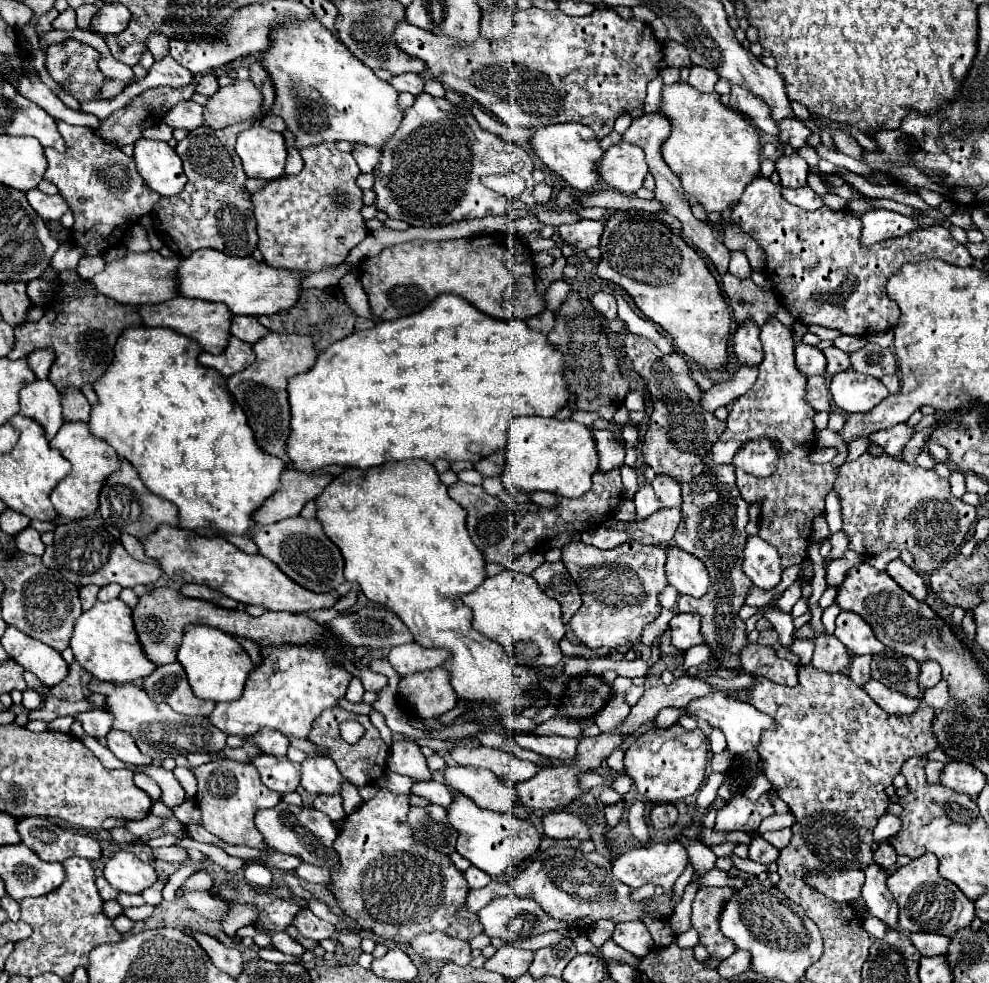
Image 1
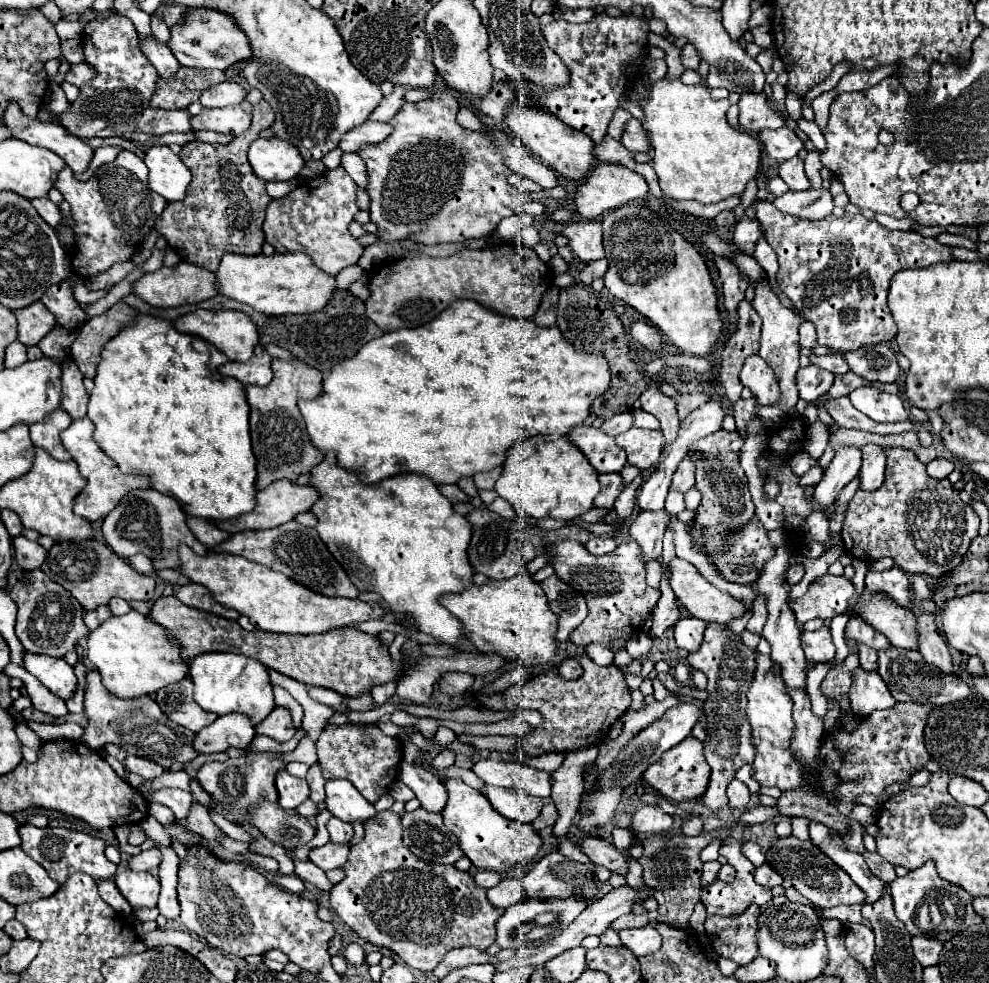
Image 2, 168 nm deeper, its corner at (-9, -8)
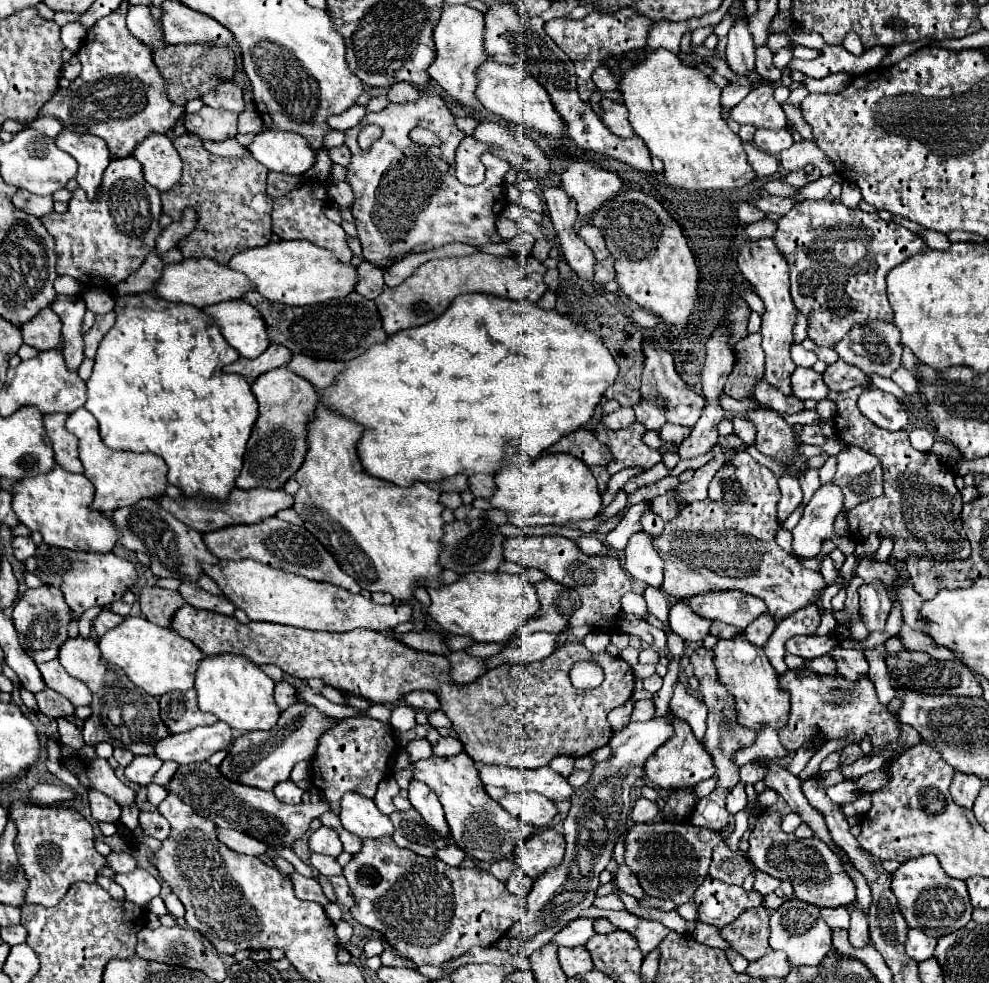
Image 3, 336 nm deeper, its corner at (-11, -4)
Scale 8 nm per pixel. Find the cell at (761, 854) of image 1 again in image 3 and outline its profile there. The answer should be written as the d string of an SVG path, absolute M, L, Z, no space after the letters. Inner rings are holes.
M755 873L755 885L753 885L753 889L757 891L757 893L761 893L761 895L767 895L767 893L773 893L777 887L779 887L779 883L781 881L777 881L777 879L771 879L771 875L763 875L763 873Z

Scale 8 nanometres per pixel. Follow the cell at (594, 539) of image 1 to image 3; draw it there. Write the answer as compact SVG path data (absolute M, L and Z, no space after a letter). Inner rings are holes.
M583 535L583 537L577 539L575 543L577 543L577 547L579 547L583 553L587 553L587 555L601 555L601 553L603 553L603 541L597 539L597 537L593 537L593 535Z

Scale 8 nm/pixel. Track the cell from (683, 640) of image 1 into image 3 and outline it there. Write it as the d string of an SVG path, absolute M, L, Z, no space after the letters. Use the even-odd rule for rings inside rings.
M681 599L681 601L677 601L669 607L669 625L685 641L697 643L709 633L711 621L693 613L691 607L689 607L689 601Z

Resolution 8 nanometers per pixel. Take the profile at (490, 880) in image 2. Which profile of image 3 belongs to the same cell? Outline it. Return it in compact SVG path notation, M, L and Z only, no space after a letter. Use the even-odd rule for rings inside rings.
M495 861L493 865L491 865L491 869L489 869L489 873L493 875L493 877L497 877L499 881L507 881L507 877L513 873L513 869L515 869L515 863L511 863L511 861Z

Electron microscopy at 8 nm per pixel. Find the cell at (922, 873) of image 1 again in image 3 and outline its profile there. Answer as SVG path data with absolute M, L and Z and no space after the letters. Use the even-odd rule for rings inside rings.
M935 855L915 857L905 861L893 875L891 875L891 891L897 897L899 911L905 917L911 929L921 929L931 937L943 937L951 931L965 927L971 921L971 899L967 895L965 881L951 879L941 871Z

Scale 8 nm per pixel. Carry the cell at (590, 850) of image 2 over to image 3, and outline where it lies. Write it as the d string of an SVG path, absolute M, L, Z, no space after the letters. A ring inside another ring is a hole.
M619 865L617 867L617 871L615 871L615 885L617 885L617 889L621 893L627 893L627 895L631 895L631 897L635 897L639 901L647 897L647 893L641 889L639 881L635 879L635 875L629 871L627 865Z

